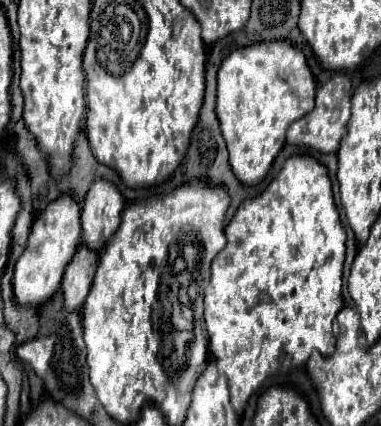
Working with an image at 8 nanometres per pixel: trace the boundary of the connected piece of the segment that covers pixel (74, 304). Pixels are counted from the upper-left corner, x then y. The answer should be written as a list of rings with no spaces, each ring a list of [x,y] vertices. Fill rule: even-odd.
[[[80,245],[74,259],[66,267],[62,281],[66,311],[78,313],[82,309],[96,273],[96,265],[98,265],[98,253],[90,253],[86,251],[84,245]]]

